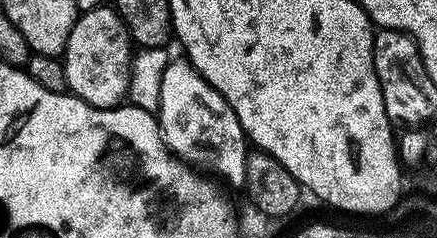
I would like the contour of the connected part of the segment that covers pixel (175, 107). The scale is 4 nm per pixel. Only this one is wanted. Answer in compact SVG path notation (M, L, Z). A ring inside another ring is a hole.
M184 57L170 58L167 69L163 69L163 93L161 94L159 122L165 144L178 159L184 159L186 163L197 169L204 169L206 172L214 171L214 173L209 173L214 176L222 175L229 183L244 184L247 140L245 130L239 125L239 117L235 117L231 105L227 105L225 98Z

